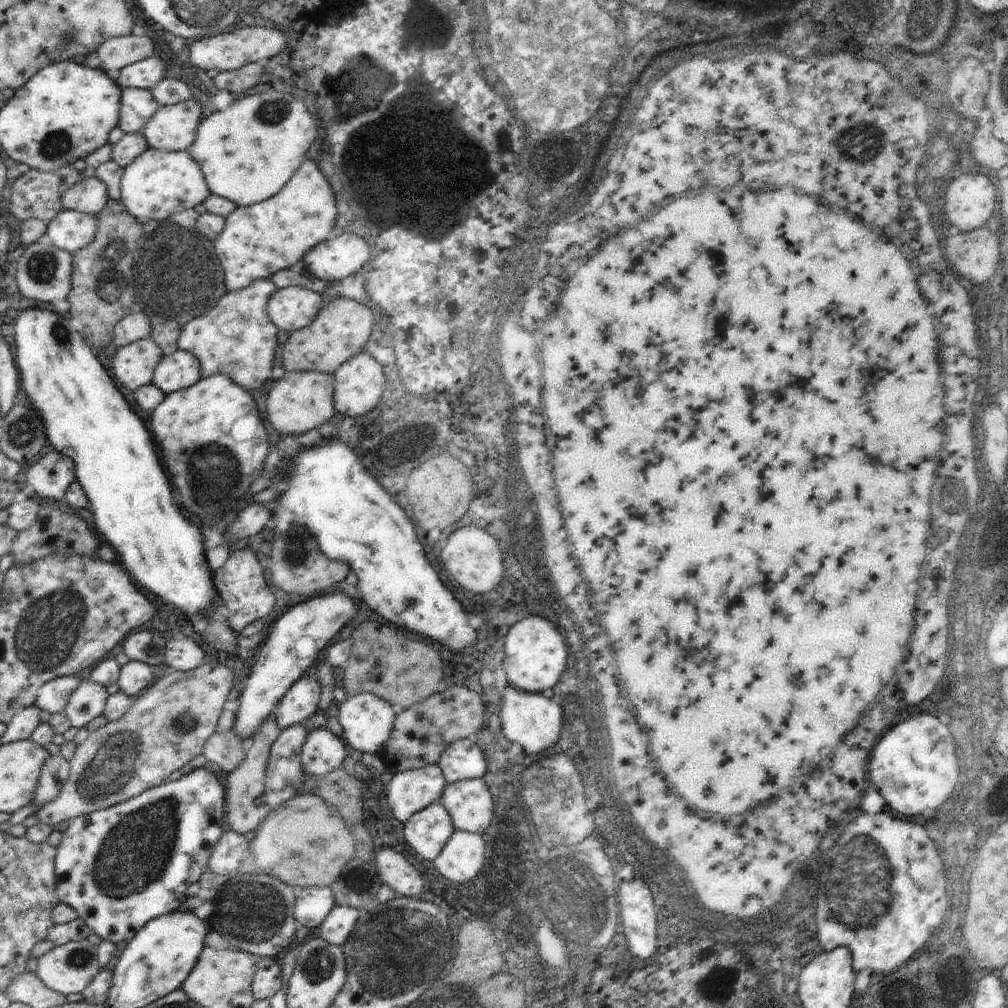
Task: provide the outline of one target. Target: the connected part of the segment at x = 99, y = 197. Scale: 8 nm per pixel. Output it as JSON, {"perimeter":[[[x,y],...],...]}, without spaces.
{"perimeter":[[[96,175],[80,179],[62,197],[63,208],[99,215],[106,210],[109,194],[107,184]]]}

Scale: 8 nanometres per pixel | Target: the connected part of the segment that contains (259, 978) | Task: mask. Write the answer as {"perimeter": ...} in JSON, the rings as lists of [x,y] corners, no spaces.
{"perimeter":[[[262,957],[256,966],[252,980],[252,994],[255,1000],[270,1001],[282,988],[282,966],[279,959]]]}

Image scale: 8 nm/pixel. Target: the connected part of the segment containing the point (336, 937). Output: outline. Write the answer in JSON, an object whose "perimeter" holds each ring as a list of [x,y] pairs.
{"perimeter":[[[336,906],[316,932],[319,937],[329,944],[343,946],[350,938],[362,910],[350,906]]]}

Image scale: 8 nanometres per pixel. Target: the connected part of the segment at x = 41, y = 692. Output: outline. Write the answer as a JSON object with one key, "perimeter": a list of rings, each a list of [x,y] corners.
{"perimeter":[[[64,675],[38,689],[35,705],[51,713],[62,713],[71,694],[84,682],[80,675]]]}

